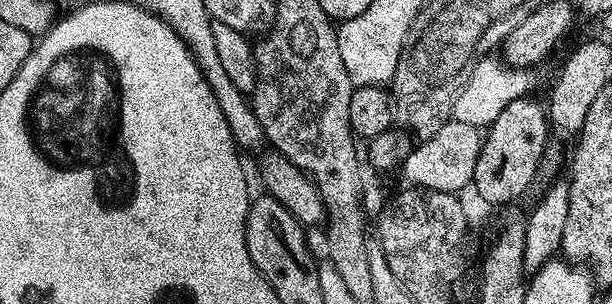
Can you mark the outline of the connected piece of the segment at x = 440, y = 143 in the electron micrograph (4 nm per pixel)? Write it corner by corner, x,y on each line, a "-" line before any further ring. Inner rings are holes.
448,120
429,140
418,142
404,156
401,172
403,182
410,188
443,190
445,193
459,193
473,182
475,165
483,140
482,132
476,125

